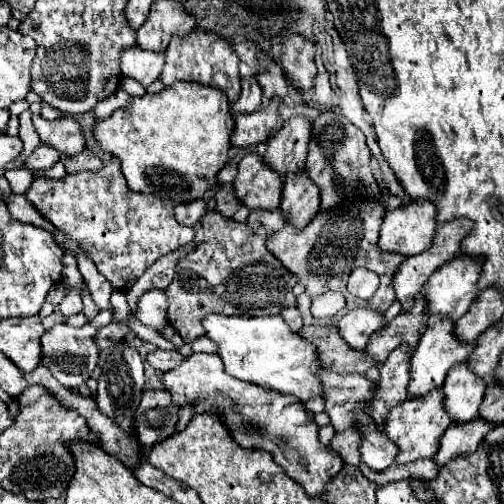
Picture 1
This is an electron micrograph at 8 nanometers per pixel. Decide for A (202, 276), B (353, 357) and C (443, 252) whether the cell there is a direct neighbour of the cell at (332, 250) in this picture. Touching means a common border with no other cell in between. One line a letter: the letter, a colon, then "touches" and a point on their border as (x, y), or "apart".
A: touches (279, 260)
B: touches (320, 325)
C: touches (392, 279)

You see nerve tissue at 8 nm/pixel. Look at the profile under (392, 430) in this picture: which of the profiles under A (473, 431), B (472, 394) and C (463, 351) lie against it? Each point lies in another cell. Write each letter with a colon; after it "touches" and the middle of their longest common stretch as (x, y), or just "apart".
A: touches (437, 440)
B: touches (444, 407)
C: touches (424, 395)

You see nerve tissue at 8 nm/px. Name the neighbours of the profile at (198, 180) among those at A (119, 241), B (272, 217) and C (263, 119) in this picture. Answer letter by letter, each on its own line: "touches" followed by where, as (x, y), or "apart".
A: touches (133, 190)
B: apart
C: touches (232, 133)

